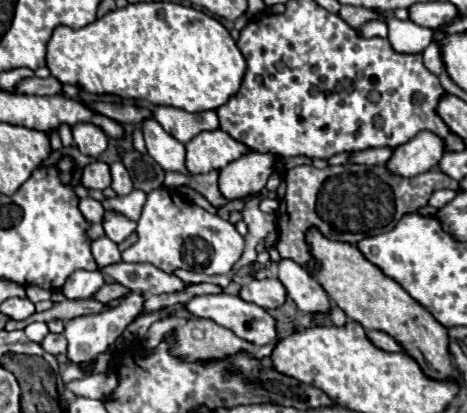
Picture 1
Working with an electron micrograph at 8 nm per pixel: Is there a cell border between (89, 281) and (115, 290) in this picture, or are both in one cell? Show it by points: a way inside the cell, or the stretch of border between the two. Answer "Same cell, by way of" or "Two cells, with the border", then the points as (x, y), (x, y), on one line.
Two cells, with the border (91, 298), (107, 281)

